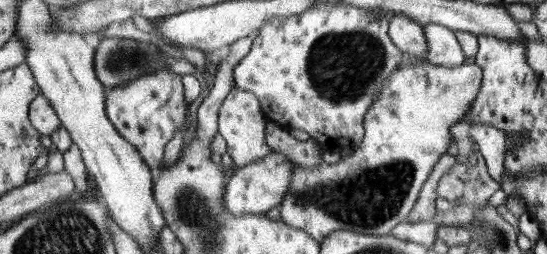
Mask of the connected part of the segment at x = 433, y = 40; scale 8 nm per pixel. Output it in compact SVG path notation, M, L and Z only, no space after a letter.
M427 24L424 26L427 41L426 61L443 67L457 67L463 65L466 57L459 41L449 28Z

